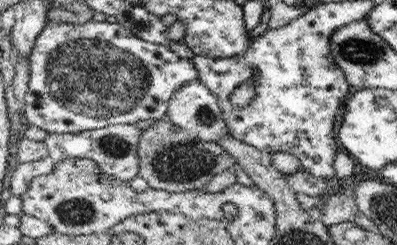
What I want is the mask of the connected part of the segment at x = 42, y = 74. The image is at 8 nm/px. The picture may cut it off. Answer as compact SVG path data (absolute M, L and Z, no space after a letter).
M49 21L37 38L29 60L31 76L23 111L32 125L50 134L79 133L147 119L164 119L173 92L183 83L198 79L198 70L193 60L179 58L169 46L151 43L118 21Z

